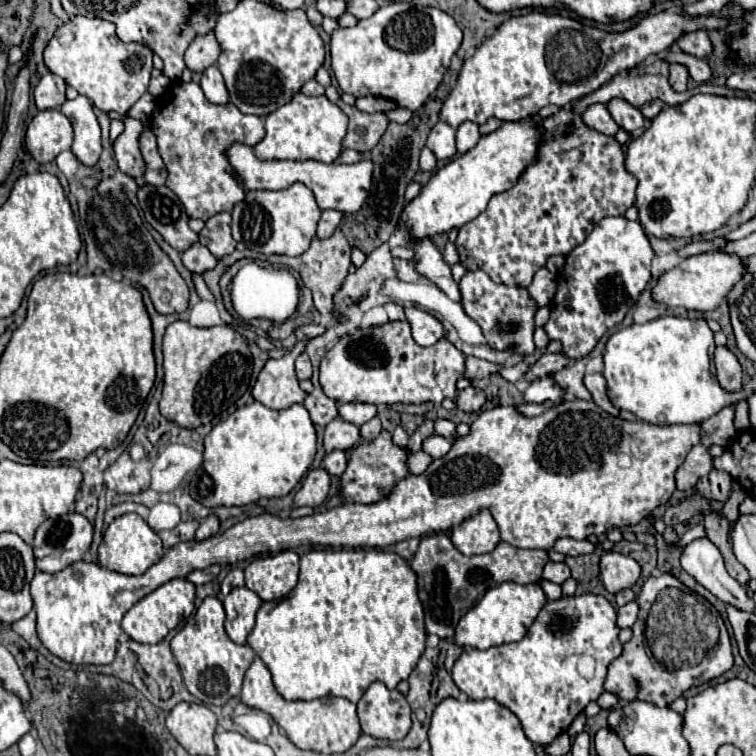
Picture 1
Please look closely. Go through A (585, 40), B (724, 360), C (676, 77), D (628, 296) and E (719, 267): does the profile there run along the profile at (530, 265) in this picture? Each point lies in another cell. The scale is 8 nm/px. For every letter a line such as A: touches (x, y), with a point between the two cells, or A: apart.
A: touches (564, 107)
B: apart
C: apart
D: touches (591, 230)
E: apart

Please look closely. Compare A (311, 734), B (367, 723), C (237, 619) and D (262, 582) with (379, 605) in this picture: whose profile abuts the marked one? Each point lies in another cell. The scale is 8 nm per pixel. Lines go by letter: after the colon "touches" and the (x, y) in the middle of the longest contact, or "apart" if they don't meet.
A: touches (298, 699)
B: touches (371, 684)
C: touches (254, 623)
D: touches (293, 588)

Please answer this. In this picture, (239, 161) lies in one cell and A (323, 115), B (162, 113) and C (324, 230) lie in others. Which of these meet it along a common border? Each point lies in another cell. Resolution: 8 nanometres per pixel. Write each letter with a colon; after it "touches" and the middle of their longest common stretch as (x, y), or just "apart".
A: touches (293, 159)
B: touches (231, 163)
C: touches (334, 209)

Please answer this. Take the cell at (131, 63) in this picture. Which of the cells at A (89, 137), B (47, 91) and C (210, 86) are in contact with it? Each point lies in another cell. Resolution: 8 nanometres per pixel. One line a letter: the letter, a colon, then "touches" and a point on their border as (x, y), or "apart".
A: touches (89, 99)
B: touches (57, 75)
C: apart

